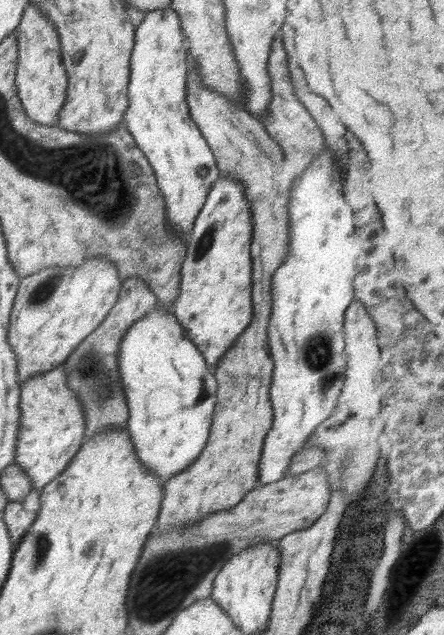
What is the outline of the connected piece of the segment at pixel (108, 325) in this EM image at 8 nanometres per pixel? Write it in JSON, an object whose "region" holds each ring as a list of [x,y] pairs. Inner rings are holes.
{"region":[[[141,277],[126,279],[122,282],[122,289],[118,294],[116,304],[106,319],[66,358],[63,364],[64,377],[66,377],[68,389],[72,389],[76,399],[80,401],[82,413],[86,419],[86,431],[82,444],[110,429],[127,427],[129,409],[120,379],[118,349],[128,329],[150,313],[150,310],[155,308],[155,304],[156,295],[150,291],[150,287]]]}

